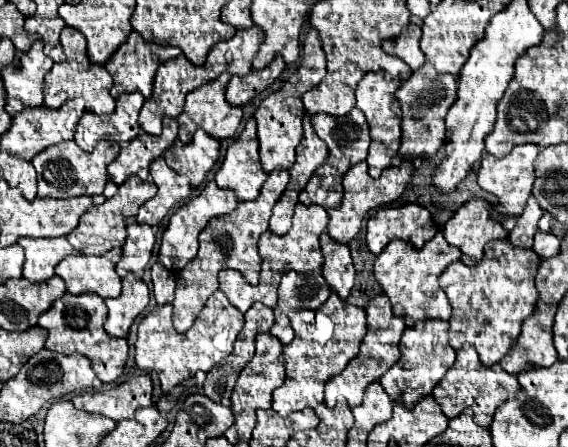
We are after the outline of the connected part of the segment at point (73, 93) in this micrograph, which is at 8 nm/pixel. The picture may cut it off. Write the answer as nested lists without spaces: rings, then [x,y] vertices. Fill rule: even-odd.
[[[64,27],[60,33],[60,43],[64,47],[64,53],[68,55],[68,59],[64,63],[56,63],[54,69],[46,75],[46,89],[44,89],[44,105],[46,107],[60,107],[62,101],[72,99],[82,95],[86,99],[86,111],[90,113],[112,113],[114,111],[114,99],[110,97],[110,87],[112,87],[112,77],[106,71],[104,65],[94,65],[88,57],[86,57],[86,39],[82,37],[82,33],[78,33],[78,29],[70,29]]]

